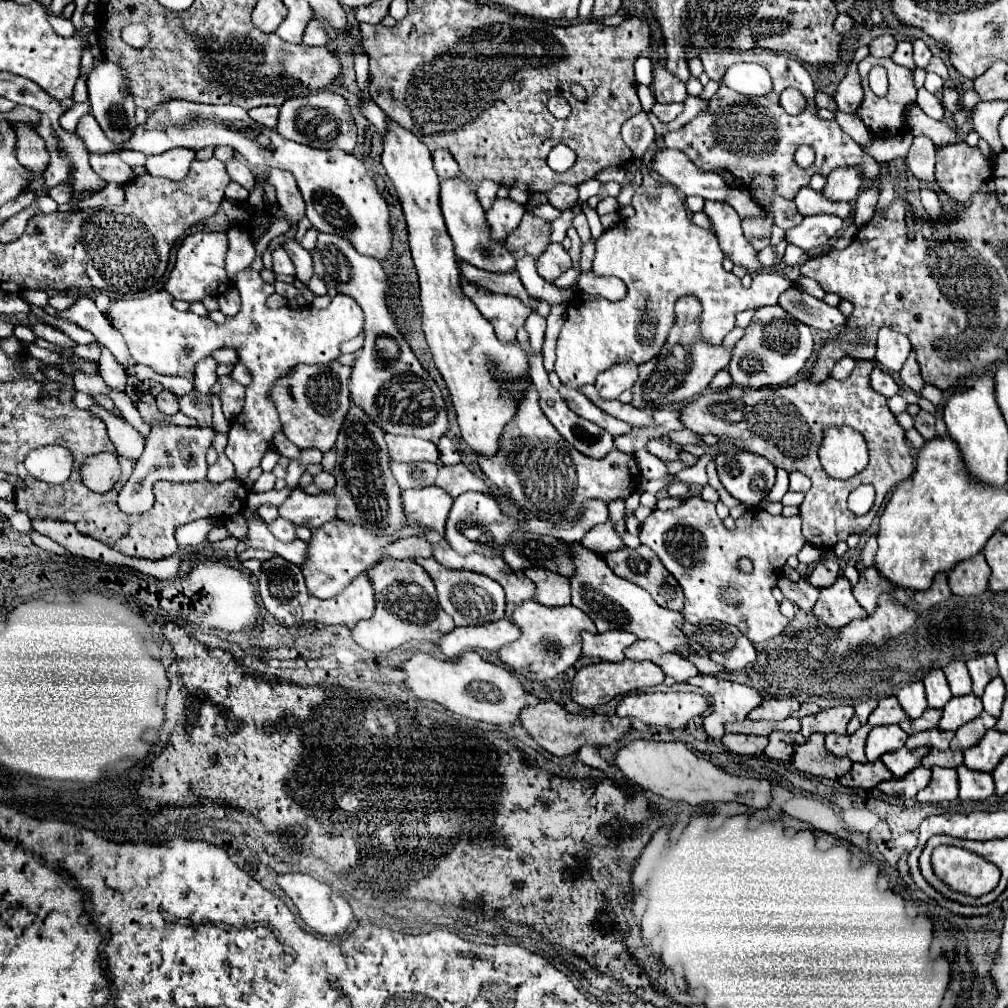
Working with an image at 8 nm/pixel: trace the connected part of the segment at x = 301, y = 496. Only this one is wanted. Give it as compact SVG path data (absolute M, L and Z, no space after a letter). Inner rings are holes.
M299 487L279 507L279 515L309 529L321 527L337 517L337 497L333 491L321 491L319 495L307 495Z

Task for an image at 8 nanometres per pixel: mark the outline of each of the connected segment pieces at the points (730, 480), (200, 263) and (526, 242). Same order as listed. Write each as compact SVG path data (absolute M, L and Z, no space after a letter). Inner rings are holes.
M725 451L717 455L717 473L725 489L749 507L757 507L775 485L775 467L749 451Z
M193 233L187 235L177 251L177 263L165 283L165 289L181 301L193 303L203 301L207 295L221 295L231 287L231 279L225 271L225 255L227 255L227 235L225 233Z
M527 212L517 229L513 231L513 239L505 241L505 247L515 255L515 259L521 259L523 255L539 257L549 245L549 225L550 222Z

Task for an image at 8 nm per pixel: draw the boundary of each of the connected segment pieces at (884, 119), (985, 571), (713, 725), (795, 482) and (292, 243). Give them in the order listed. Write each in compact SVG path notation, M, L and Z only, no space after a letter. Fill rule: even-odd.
M867 55L861 63L859 63L859 75L861 75L861 83L863 83L863 89L865 89L865 99L857 111L857 117L863 119L863 123L867 125L867 129L877 135L877 137L891 137L891 135L897 135L899 129L905 127L905 105L915 101L915 95L917 95L917 89L913 87L913 71L911 69L905 69L897 63L893 63L891 59L877 59L877 57L871 57ZM875 65L883 65L889 73L889 93L885 97L877 97L873 91L869 91L869 83L867 83L867 75L871 71L871 67Z
M977 553L977 557L969 557L965 561L959 561L949 571L949 585L955 595L961 597L975 597L987 591L987 583L991 577L991 569L983 557L983 553Z
M698 674L688 683L703 689L713 701L713 711L703 719L703 727L713 739L721 739L727 721L743 721L747 713L763 701L761 693L749 685L711 675Z
M793 471L789 477L791 477L791 485L789 485L791 491L801 491L801 493L807 493L809 491L811 481L809 481L807 475L803 475L799 471Z
M295 237L283 241L281 247L283 247L283 249L291 255L291 259L293 259L296 268L295 277L299 279L299 281L303 281L303 285L305 285L305 283L307 283L307 281L313 276L313 261L311 253L305 251L305 249L295 241Z

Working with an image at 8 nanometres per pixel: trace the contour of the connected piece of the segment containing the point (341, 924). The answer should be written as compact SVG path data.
M285 873L285 875L279 875L279 877L277 877L277 885L279 885L279 887L285 891L285 895L295 903L295 907L299 909L301 919L303 919L313 931L317 931L317 933L321 933L321 935L341 937L341 935L347 931L349 923L355 919L349 903L347 903L341 895L333 893L333 889L331 889L327 883L315 879L315 877L307 875L307 873Z

